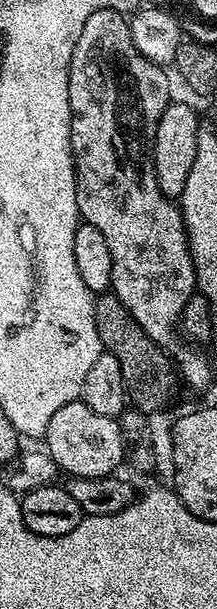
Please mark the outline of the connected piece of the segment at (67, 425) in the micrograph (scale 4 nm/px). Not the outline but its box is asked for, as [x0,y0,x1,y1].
[42,400,125,477]

